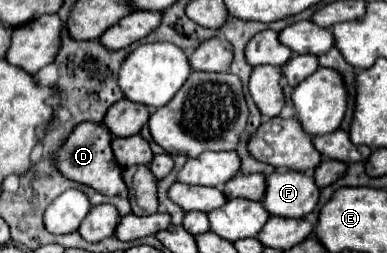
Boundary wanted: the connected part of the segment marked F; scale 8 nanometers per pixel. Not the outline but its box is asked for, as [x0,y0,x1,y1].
[264,172,320,218]

